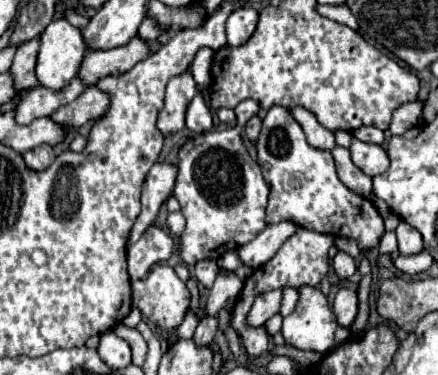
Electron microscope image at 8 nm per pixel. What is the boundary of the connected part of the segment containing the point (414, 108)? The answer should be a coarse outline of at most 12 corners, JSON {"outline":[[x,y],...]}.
{"outline":[[404,103],[394,111],[392,135],[416,127],[422,103]]}

